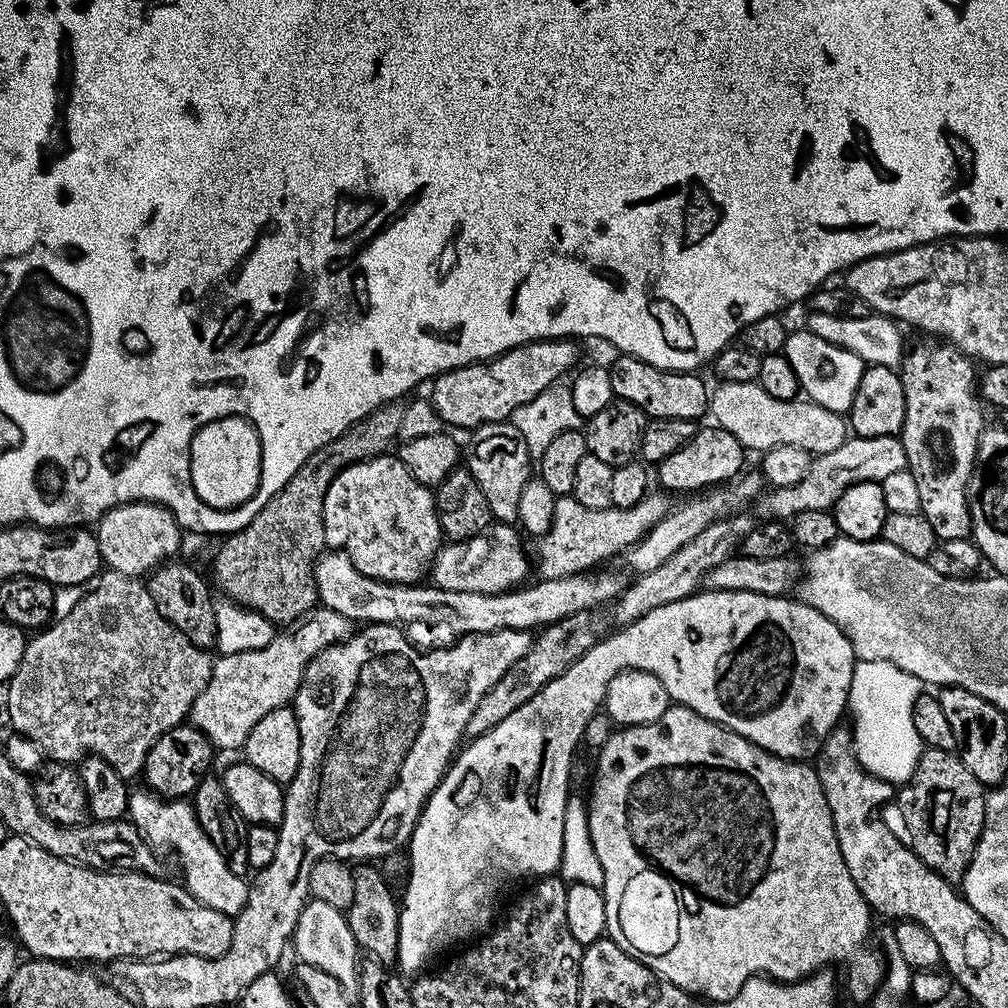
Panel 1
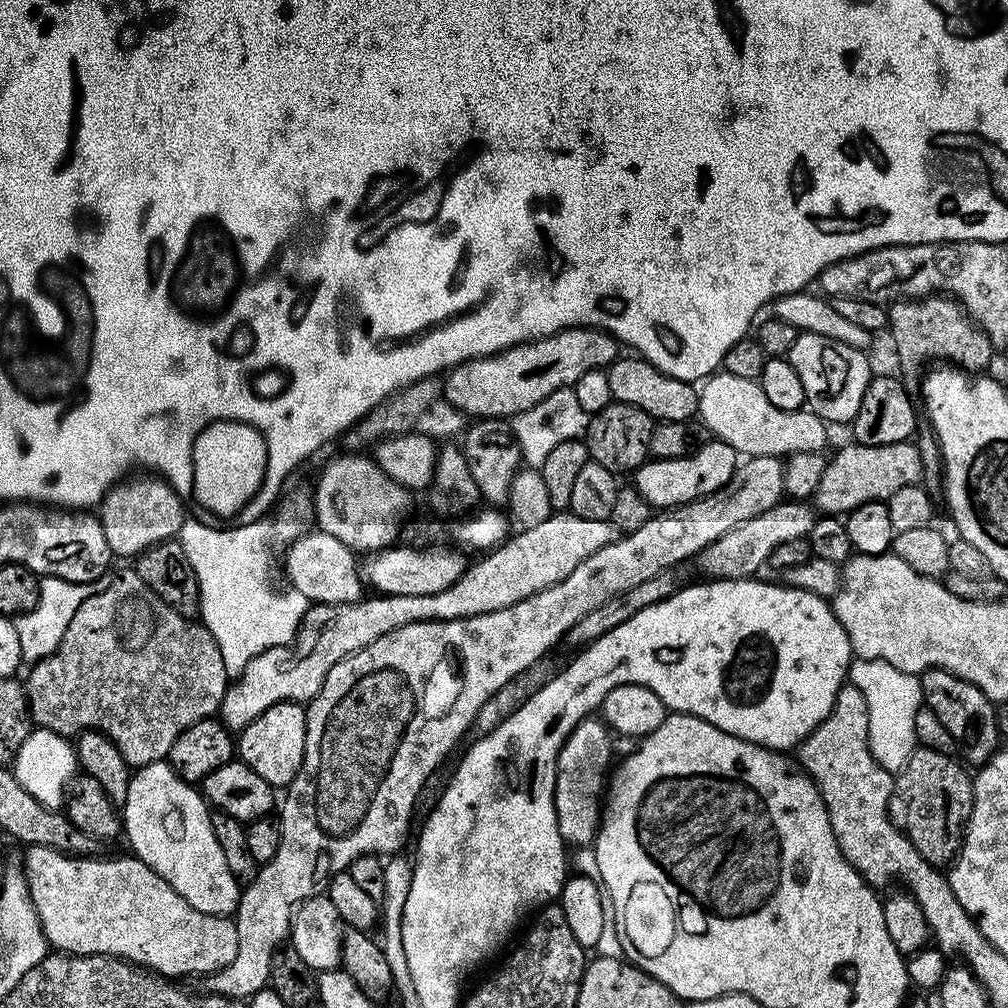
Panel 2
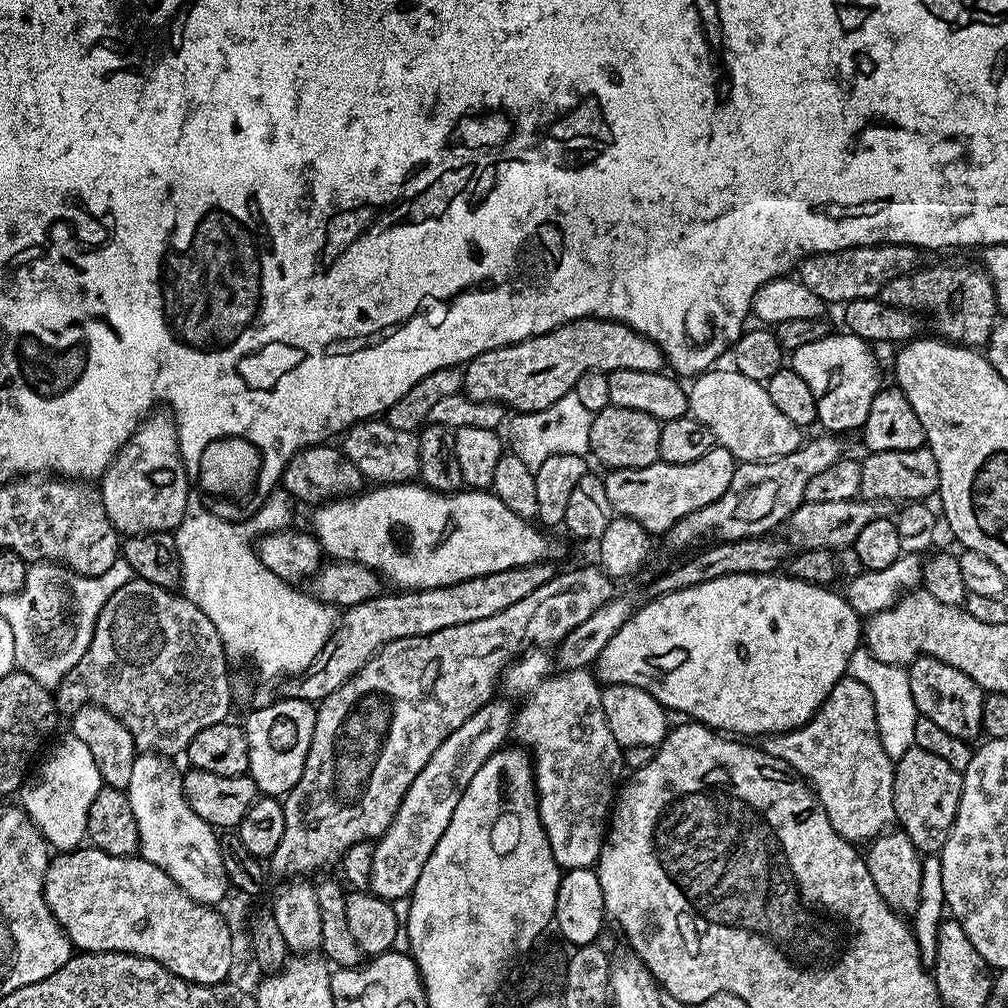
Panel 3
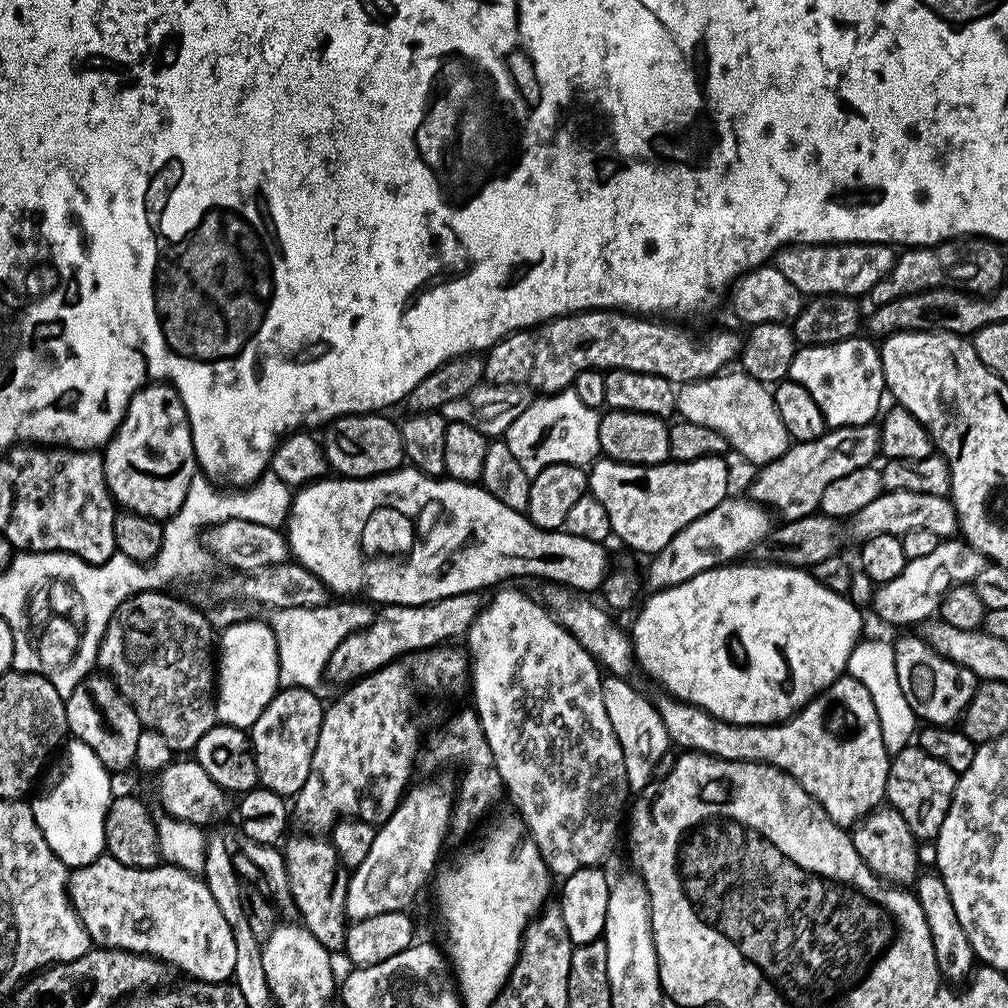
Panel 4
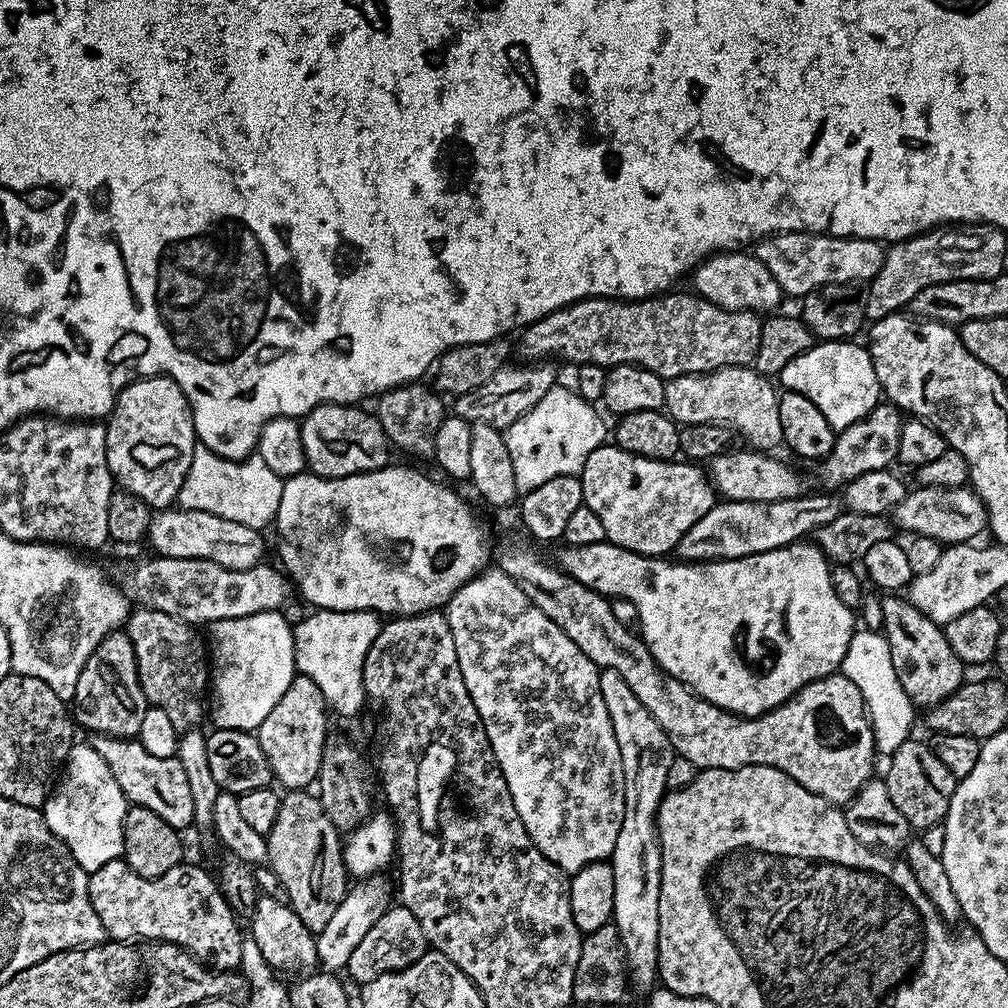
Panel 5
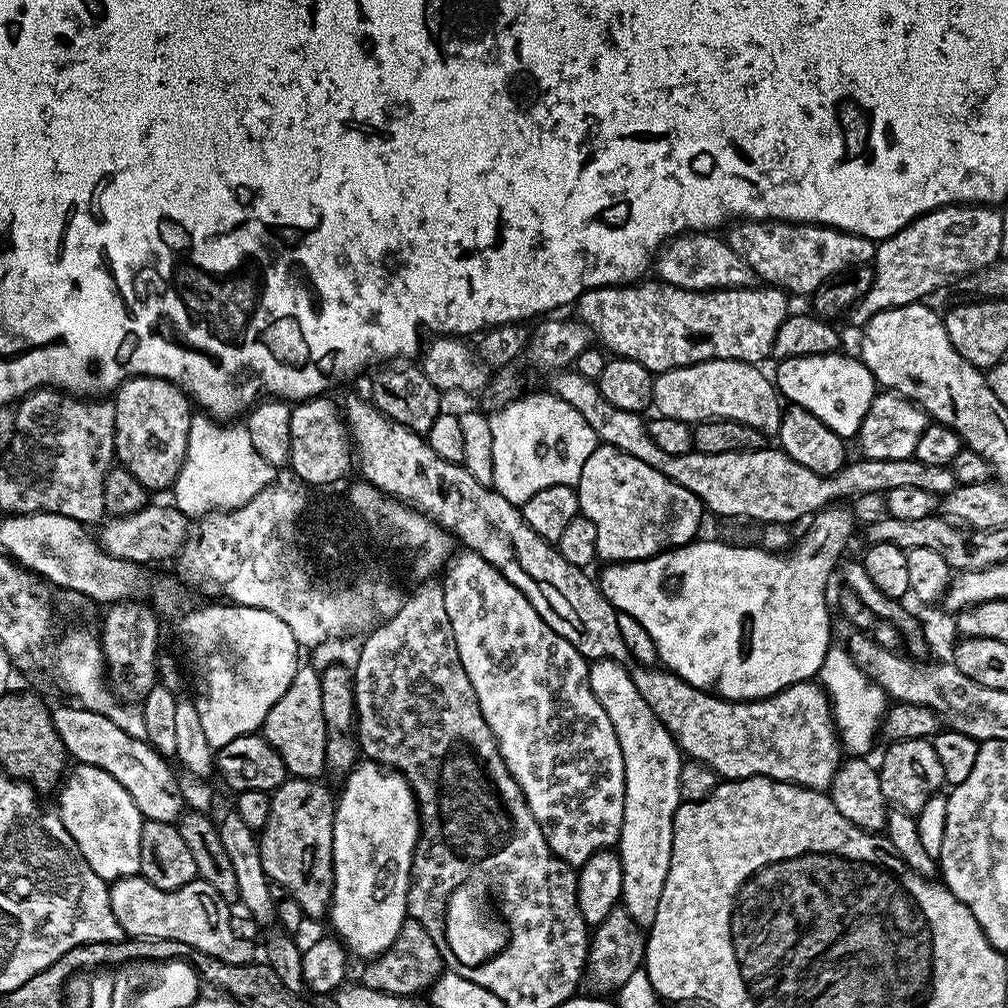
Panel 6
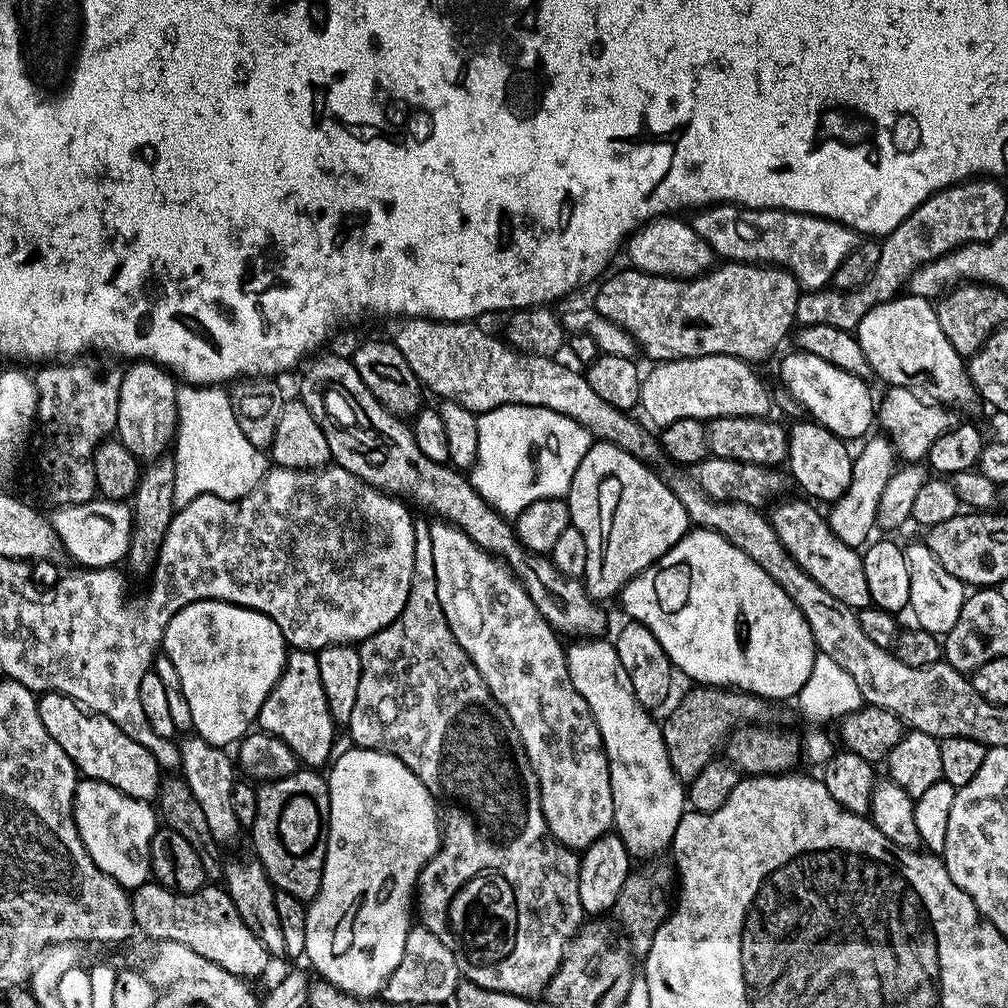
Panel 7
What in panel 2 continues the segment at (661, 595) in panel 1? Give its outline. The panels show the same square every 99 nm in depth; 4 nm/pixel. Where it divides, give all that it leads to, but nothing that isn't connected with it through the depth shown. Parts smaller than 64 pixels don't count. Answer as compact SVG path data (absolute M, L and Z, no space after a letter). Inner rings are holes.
M781 502L770 510L742 522L742 526L736 526L722 538L718 538L710 546L706 546L700 552L698 563L705 572L705 577L719 578L721 580L742 580L752 578L763 564L771 561L774 550L782 546L782 542L794 542L803 540L809 535L812 524L818 519L817 513L804 502Z

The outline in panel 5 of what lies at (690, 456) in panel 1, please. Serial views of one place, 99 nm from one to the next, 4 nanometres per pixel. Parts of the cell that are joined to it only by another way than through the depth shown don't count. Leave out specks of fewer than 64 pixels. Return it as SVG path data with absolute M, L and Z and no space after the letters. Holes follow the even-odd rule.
M612 442L596 448L594 454L586 458L579 477L584 495L583 507L598 514L608 543L653 558L671 553L682 536L718 503L718 493L703 467L692 462L651 460L641 456L631 456L629 452L617 448Z

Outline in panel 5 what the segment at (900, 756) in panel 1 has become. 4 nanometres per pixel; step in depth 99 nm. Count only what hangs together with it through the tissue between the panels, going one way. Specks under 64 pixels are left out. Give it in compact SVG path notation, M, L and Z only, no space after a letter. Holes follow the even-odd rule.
M853 631L852 641L844 655L842 675L850 678L850 682L854 682L862 694L864 707L868 710L868 720L872 723L877 753L884 758L891 757L898 746L905 744L913 735L912 719L915 718L917 709L906 690L902 690L898 674L894 674L894 662L890 662L890 646L883 631Z

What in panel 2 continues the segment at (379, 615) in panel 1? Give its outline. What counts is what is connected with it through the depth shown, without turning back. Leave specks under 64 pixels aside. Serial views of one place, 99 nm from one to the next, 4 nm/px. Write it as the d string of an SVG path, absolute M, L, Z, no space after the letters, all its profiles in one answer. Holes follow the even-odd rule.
M309 530L287 545L284 570L291 587L312 604L354 604L365 595L366 585L358 567L357 553L347 548L334 534Z

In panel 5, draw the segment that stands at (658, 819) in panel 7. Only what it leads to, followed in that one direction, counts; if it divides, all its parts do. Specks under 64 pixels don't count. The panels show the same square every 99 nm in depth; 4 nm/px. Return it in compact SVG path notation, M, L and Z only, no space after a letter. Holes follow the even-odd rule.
M605 668L601 671L600 689L602 702L606 702L606 710L610 710L614 738L618 738L618 750L622 754L626 798L622 830L618 830L618 842L614 842L610 857L614 870L612 920L624 947L624 962L631 983L635 987L637 984L640 988L651 989L658 980L658 898L662 874L660 839L656 837L656 811L669 791L666 774L670 774L674 753L662 726L650 718L650 710L638 702L634 690L630 690L630 686L626 686L614 670Z

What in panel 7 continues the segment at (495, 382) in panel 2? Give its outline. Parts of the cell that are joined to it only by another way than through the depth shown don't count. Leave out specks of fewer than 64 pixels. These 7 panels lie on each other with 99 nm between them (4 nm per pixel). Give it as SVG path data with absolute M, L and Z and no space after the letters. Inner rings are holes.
M724 262L719 266L694 280L651 276L628 266L625 272L613 271L599 285L600 293L594 300L594 306L603 316L610 318L610 322L629 332L636 340L637 349L643 355L645 352L652 362L688 360L692 356L737 356L749 362L764 360L787 338L788 331L789 336L793 331L802 291L800 283L786 269L767 264Z

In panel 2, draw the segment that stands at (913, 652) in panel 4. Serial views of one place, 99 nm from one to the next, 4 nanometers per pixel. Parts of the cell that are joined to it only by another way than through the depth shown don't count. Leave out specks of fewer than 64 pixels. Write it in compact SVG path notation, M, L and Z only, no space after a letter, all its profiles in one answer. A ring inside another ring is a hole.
M930 668L920 676L920 694L926 707L934 710L942 726L950 730L959 755L969 765L985 764L990 757L996 755L1002 743L1002 737L996 725L997 705L989 700L986 693L978 690L978 686L941 668Z

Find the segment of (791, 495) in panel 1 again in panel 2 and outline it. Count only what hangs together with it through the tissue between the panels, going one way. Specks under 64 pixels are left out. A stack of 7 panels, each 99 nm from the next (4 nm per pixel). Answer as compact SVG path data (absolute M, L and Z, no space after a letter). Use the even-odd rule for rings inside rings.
M903 440L890 446L866 446L848 442L833 460L825 463L822 482L814 493L815 507L829 517L839 517L866 502L886 502L896 490L919 485L923 474L922 458L915 443Z

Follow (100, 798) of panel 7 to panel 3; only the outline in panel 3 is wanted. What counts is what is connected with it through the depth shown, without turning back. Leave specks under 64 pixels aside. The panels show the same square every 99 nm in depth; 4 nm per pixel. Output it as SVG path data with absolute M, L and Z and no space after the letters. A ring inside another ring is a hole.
M65 734L60 745L48 756L36 780L29 779L19 793L19 803L24 812L49 845L57 853L71 852L85 843L88 835L88 815L94 798L102 786L96 759L90 755L86 742L74 735Z

